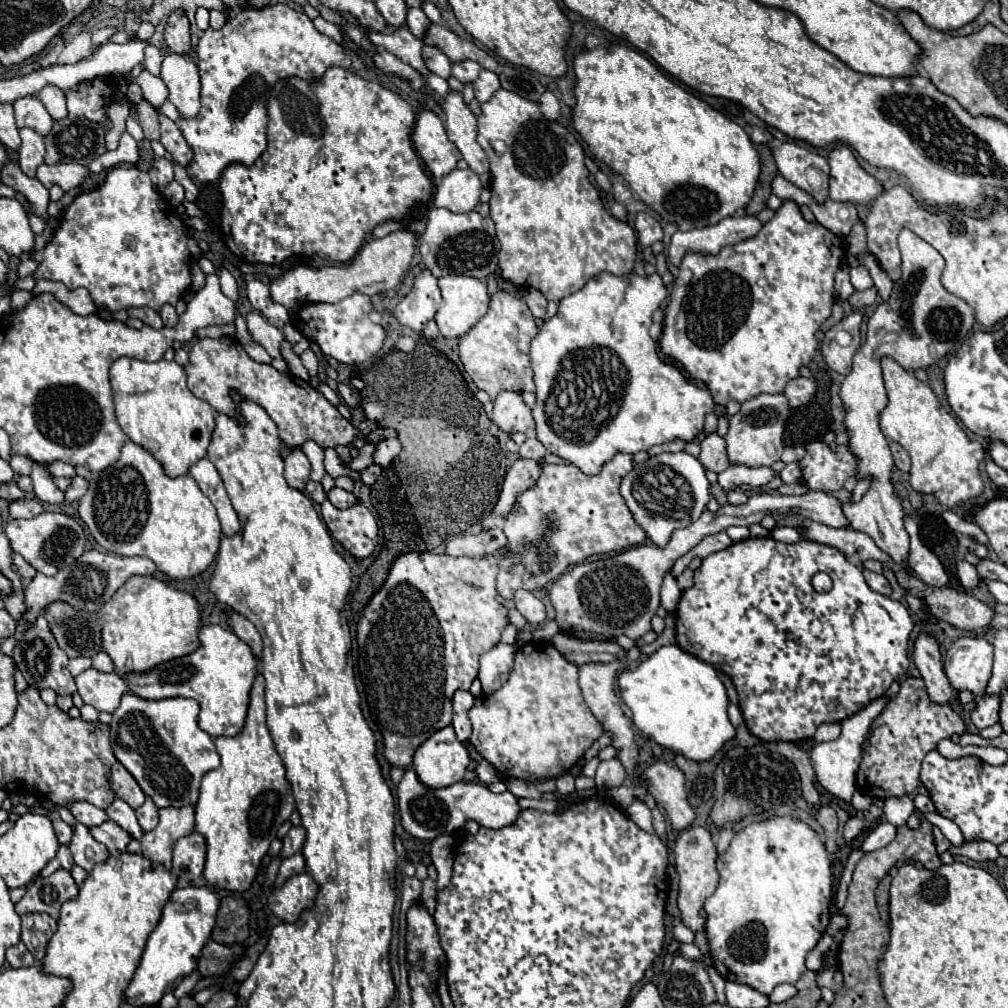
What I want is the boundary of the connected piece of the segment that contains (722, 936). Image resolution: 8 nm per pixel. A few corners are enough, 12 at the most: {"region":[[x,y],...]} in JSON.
{"region":[[740,830],[704,902],[714,968],[794,984],[830,922],[818,834]]}

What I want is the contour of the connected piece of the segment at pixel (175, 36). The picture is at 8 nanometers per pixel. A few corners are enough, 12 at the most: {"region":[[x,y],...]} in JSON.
{"region":[[184,10],[168,16],[164,40],[174,54],[190,52]]}

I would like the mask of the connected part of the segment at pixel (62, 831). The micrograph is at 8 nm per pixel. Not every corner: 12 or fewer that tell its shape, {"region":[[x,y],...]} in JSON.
{"region":[[52,814],[54,832],[60,844],[68,844],[74,834],[72,826]]}

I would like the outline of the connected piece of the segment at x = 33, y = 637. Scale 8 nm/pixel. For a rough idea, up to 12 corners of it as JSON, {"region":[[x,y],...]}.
{"region":[[44,616],[16,642],[12,660],[30,686],[76,690],[68,656]]}

